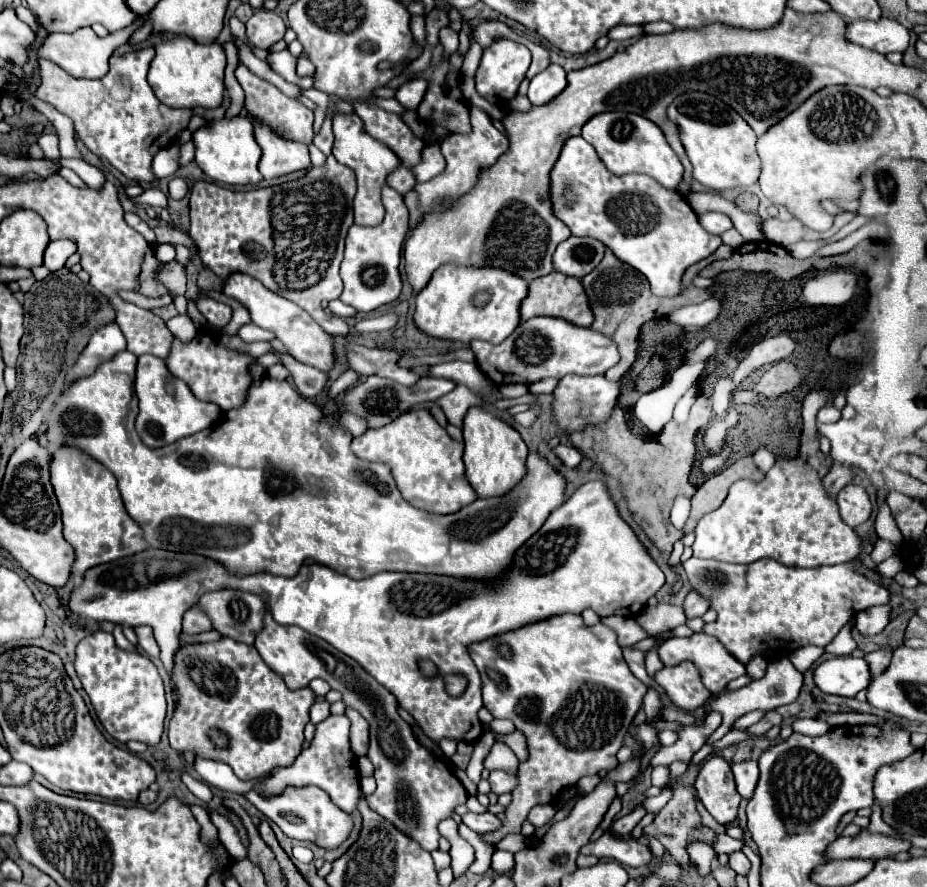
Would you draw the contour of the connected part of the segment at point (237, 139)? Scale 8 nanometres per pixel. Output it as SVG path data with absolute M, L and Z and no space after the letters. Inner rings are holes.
M233 117L213 121L193 133L195 141L195 161L211 179L225 185L257 185L263 181L257 165L261 159L261 147L253 137L253 123L247 117Z

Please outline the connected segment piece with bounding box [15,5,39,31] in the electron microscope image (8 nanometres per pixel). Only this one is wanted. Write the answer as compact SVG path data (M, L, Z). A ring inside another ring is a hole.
M19 5L19 7L15 9L15 13L17 13L17 17L19 17L21 21L25 21L25 23L27 23L27 25L29 25L33 31L39 27L39 25L37 25L37 19L35 19L35 15L33 15L33 13L31 13L27 7Z

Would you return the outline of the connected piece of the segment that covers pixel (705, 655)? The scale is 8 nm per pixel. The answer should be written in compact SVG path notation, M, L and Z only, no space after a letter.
M695 633L691 637L673 637L673 639L665 641L659 648L659 656L665 666L677 665L681 661L697 663L697 667L701 669L701 675L703 675L703 683L709 691L723 691L729 681L747 673L745 665L737 663L737 659L733 655L729 655L727 649L717 643L715 637L709 637L703 633Z

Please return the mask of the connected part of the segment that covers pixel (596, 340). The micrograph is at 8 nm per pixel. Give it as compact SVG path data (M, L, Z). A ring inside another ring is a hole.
M531 317L523 321L503 343L491 345L487 341L471 341L469 345L477 357L477 365L489 379L499 383L533 383L547 377L561 379L569 373L599 375L619 363L617 343L599 331L573 325L559 317Z

